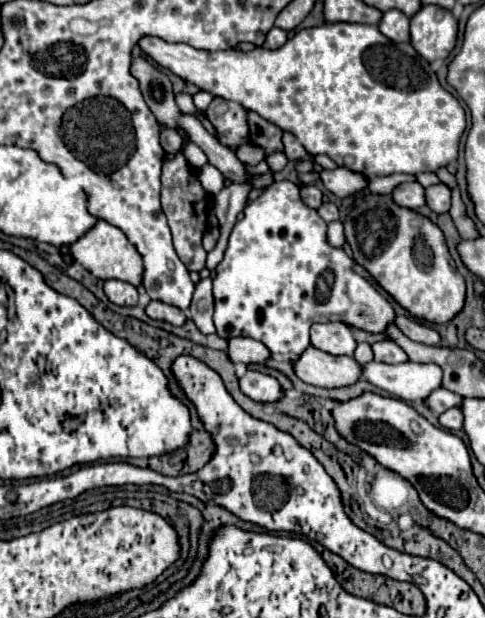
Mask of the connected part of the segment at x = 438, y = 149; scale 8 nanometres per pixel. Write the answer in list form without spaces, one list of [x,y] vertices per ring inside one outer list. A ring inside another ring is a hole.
[[[346,22],[322,24],[300,30],[278,50],[254,48],[252,52],[232,48],[220,52],[196,50],[188,44],[168,44],[150,36],[142,38],[138,44],[144,54],[182,80],[212,96],[240,102],[244,108],[258,112],[282,130],[292,132],[312,156],[326,154],[338,166],[352,168],[352,172],[364,172],[368,176],[436,172],[458,158],[458,142],[466,130],[464,108],[440,86],[436,74],[430,68],[426,70],[426,60],[412,48],[412,44],[402,44],[400,50],[390,38],[384,40],[378,26]]]

